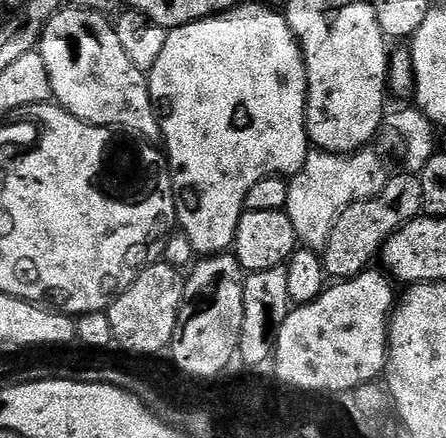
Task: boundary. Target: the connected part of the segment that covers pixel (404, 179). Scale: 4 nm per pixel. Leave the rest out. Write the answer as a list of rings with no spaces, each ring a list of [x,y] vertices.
[[[413,173],[404,174],[394,174],[378,195],[351,205],[337,218],[323,252],[326,276],[337,281],[355,278],[372,264],[369,263],[372,259],[374,262],[380,256],[387,237],[422,214],[423,185],[420,178]]]

